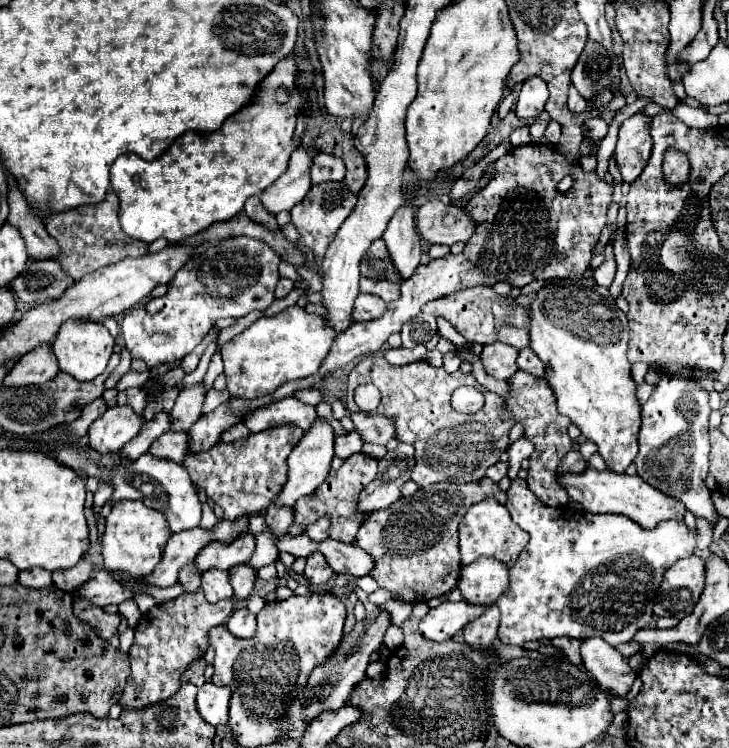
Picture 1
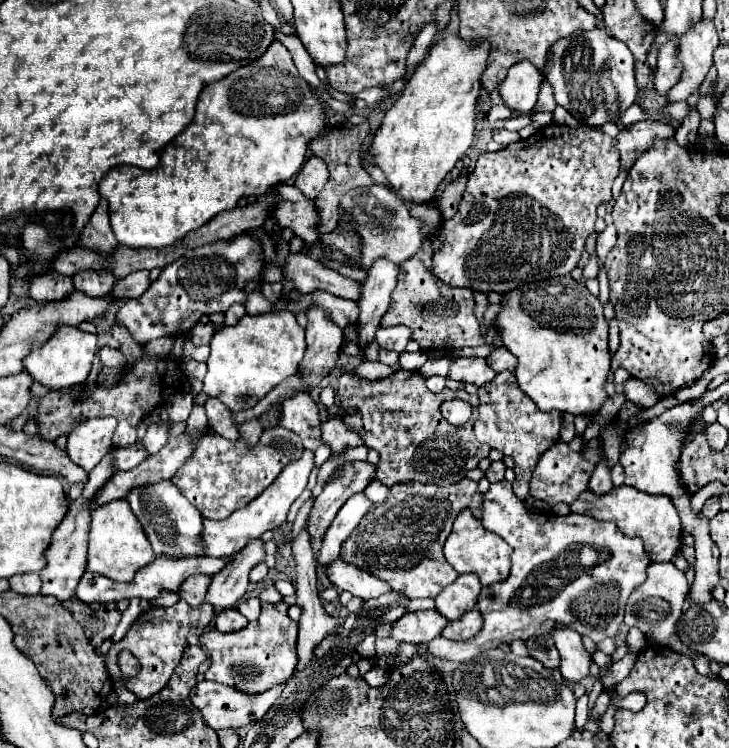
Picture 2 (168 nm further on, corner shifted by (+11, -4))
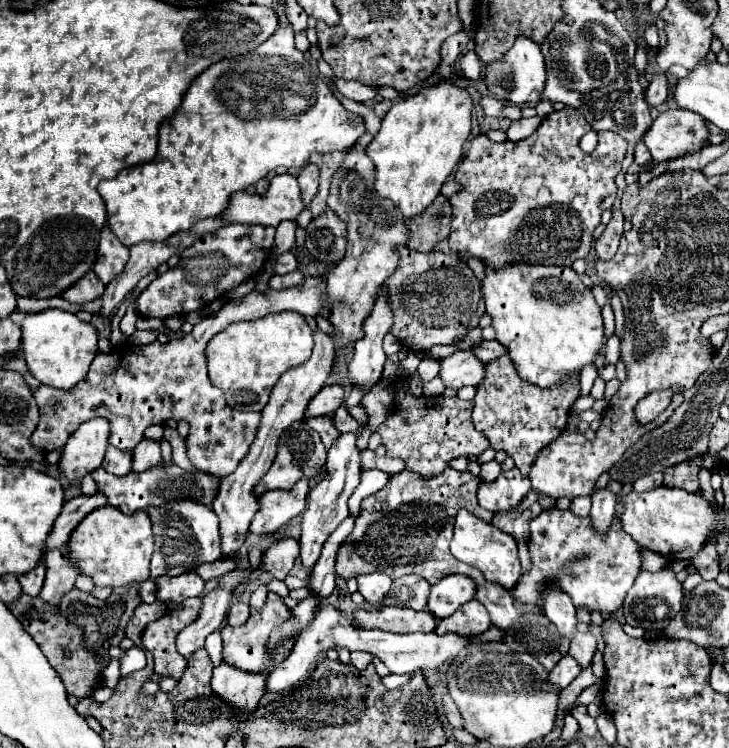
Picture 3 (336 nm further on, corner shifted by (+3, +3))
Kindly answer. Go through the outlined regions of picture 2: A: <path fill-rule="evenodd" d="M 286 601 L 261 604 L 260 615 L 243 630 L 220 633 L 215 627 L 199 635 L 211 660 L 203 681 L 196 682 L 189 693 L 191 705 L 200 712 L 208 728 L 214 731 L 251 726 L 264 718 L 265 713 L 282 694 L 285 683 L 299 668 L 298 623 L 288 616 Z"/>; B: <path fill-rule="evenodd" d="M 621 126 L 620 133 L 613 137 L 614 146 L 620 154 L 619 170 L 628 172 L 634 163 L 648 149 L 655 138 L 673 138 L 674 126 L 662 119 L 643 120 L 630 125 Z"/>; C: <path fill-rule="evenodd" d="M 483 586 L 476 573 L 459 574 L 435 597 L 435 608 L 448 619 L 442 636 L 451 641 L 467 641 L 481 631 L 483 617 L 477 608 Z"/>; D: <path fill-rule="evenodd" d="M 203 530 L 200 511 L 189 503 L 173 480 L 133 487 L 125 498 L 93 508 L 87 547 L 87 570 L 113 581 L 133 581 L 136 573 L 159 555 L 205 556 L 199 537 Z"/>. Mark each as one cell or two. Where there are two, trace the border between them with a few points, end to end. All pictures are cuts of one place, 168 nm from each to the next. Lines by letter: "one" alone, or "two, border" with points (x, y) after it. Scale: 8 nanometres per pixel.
A: two, border (206, 679), (227, 684), (245, 693), (258, 693), (275, 684), (284, 684)
B: one
C: two, border (476, 608), (474, 607), (464, 612), (456, 620), (448, 622)
D: two, border (125, 498), (130, 510), (143, 528), (151, 549), (157, 555)

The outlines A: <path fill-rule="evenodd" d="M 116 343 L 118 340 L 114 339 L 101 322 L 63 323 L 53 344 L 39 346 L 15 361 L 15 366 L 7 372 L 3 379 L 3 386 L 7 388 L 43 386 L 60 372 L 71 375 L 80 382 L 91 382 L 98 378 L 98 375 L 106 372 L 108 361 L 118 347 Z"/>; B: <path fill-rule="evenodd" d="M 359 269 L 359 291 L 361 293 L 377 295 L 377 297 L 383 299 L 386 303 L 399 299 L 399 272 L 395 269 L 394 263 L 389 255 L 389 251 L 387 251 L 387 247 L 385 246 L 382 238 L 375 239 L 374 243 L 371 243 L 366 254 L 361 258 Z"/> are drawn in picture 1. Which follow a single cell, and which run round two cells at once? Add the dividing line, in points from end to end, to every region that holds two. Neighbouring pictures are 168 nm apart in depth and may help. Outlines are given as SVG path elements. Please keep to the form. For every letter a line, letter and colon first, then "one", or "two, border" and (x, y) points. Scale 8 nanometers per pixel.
A: two, border (51, 344), (50, 350), (56, 358), (60, 371)
B: two, border (360, 276), (386, 279), (399, 284)

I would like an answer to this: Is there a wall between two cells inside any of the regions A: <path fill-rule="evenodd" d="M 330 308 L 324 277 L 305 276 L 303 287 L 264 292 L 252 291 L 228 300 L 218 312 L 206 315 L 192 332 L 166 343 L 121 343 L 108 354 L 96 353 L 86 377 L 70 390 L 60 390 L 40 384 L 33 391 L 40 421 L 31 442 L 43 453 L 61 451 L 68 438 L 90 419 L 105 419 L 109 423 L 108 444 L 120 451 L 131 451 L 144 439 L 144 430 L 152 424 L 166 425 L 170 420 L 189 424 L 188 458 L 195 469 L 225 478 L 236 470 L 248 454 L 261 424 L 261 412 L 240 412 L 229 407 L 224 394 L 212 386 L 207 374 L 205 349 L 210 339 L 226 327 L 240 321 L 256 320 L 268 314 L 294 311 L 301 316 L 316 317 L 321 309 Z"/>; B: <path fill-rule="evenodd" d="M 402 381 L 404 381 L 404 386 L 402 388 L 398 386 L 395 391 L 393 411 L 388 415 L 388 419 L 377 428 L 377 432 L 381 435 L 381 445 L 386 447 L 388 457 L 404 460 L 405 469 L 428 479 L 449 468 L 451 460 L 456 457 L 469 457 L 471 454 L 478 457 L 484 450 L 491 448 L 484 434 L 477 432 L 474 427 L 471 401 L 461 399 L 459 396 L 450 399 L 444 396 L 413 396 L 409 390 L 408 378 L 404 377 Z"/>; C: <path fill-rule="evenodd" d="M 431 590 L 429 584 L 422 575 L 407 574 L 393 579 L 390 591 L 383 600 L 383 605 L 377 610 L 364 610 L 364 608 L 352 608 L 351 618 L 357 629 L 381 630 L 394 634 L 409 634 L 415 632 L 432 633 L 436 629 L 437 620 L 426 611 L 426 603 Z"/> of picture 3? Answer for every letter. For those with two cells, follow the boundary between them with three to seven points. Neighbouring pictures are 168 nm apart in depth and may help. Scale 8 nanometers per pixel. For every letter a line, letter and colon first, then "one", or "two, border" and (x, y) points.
A: one
B: one
C: two, border (382, 606), (395, 605), (407, 606), (416, 610), (424, 609)

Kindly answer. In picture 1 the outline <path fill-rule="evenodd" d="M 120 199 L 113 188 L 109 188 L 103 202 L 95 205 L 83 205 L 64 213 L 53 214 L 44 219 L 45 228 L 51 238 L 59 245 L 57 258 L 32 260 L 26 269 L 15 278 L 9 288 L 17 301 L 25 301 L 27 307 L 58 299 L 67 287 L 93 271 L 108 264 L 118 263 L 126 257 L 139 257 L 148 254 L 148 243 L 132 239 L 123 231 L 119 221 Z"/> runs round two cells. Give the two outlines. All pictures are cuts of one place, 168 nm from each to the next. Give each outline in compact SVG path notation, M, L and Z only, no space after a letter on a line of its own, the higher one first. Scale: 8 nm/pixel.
M109 188L103 202L83 205L64 213L53 214L44 219L45 228L59 245L56 260L75 282L108 264L118 263L126 257L148 254L148 243L132 239L123 231L119 221L120 199L113 188Z
M56 258L32 260L27 262L26 269L15 278L9 288L14 292L17 301L25 301L27 307L35 306L58 299L67 287L75 281L62 269Z

